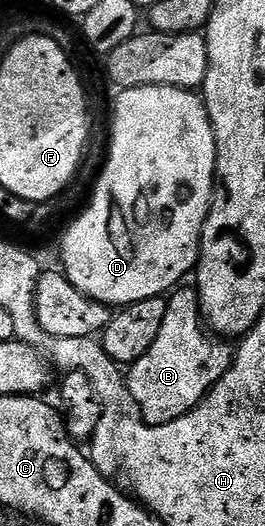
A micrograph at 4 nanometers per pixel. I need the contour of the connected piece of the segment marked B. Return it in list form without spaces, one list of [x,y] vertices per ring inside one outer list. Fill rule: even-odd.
[[[194,288],[179,289],[172,297],[166,298],[165,319],[161,319],[161,329],[157,331],[157,339],[153,339],[153,347],[141,355],[125,373],[129,395],[137,401],[141,415],[147,425],[164,425],[173,423],[173,419],[181,419],[193,407],[202,403],[212,387],[226,375],[231,366],[233,349],[226,340],[212,335],[205,328],[205,322],[199,311],[199,294]]]

